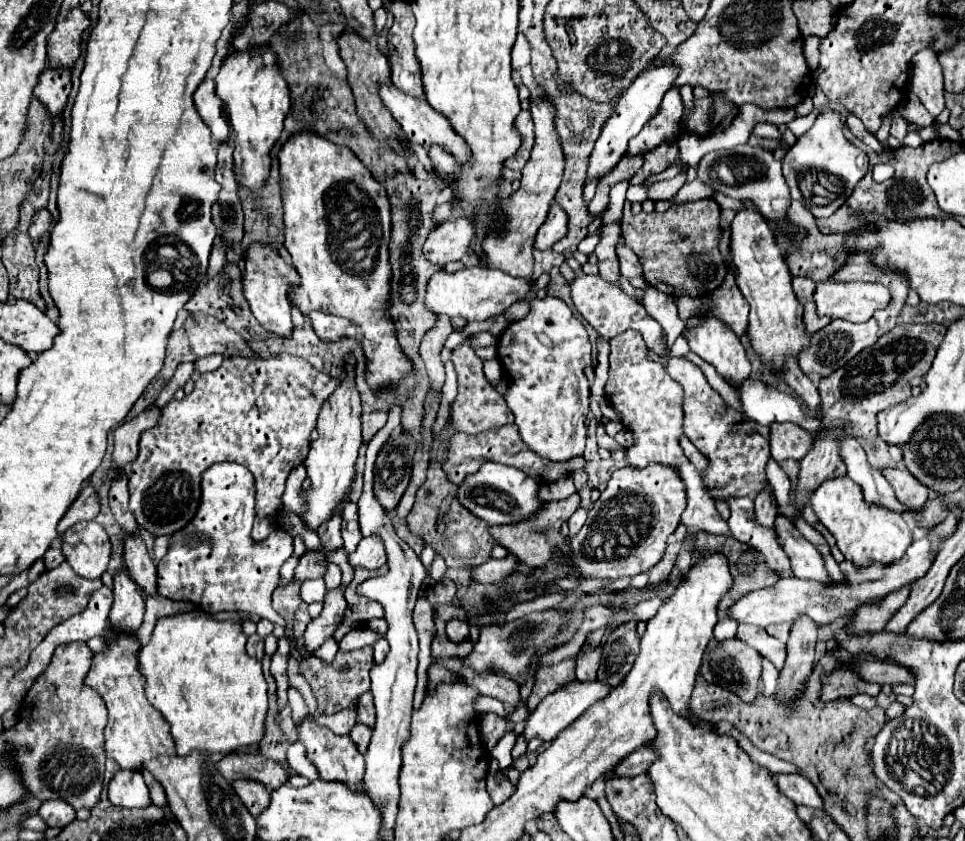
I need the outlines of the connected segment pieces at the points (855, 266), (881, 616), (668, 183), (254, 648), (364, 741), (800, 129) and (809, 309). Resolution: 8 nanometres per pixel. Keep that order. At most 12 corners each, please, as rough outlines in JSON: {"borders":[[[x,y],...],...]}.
{"borders":[[[856,254],[830,280],[876,282],[880,270]],[[910,586],[880,604],[862,606],[848,624],[856,634],[884,630],[904,606]],[[686,172],[648,188],[648,200],[672,198],[686,182]],[[252,634],[246,642],[246,652],[262,660],[264,638]],[[356,724],[350,732],[356,748],[364,754],[372,728]],[[820,112],[794,119],[787,126],[801,136],[813,126]],[[814,300],[804,304],[804,326],[808,334],[830,324],[828,316],[816,314]]]}

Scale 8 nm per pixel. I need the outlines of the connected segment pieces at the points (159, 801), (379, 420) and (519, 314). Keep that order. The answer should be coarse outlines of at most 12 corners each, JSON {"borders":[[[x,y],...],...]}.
{"borders":[[[148,774],[152,804],[166,806],[160,782]],[[364,412],[364,444],[386,424],[388,412]],[[514,302],[506,310],[510,320],[522,320],[530,310],[528,302]]]}

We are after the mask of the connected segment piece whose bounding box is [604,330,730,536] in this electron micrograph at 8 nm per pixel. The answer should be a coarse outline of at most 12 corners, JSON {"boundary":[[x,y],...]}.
{"boundary":[[640,332],[610,340],[606,400],[636,444],[628,464],[686,482],[682,524],[730,536],[680,450],[682,390]]}

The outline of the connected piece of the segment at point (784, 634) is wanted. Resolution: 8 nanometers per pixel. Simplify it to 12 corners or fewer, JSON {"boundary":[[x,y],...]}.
{"boundary":[[792,622],[772,624],[766,631],[778,640],[790,636]]}

